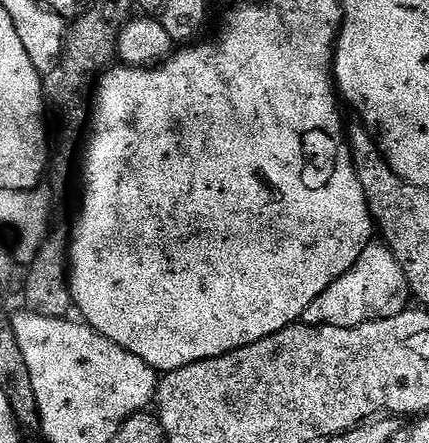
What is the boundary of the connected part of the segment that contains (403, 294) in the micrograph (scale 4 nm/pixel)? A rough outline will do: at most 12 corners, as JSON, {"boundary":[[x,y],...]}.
{"boundary":[[370,246],[304,310],[307,326],[358,327],[411,300],[388,247]]}

